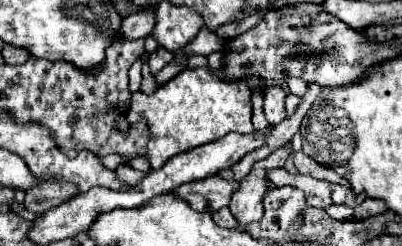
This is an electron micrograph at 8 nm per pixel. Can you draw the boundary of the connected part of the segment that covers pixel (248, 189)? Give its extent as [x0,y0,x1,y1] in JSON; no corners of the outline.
[230,142,292,230]

